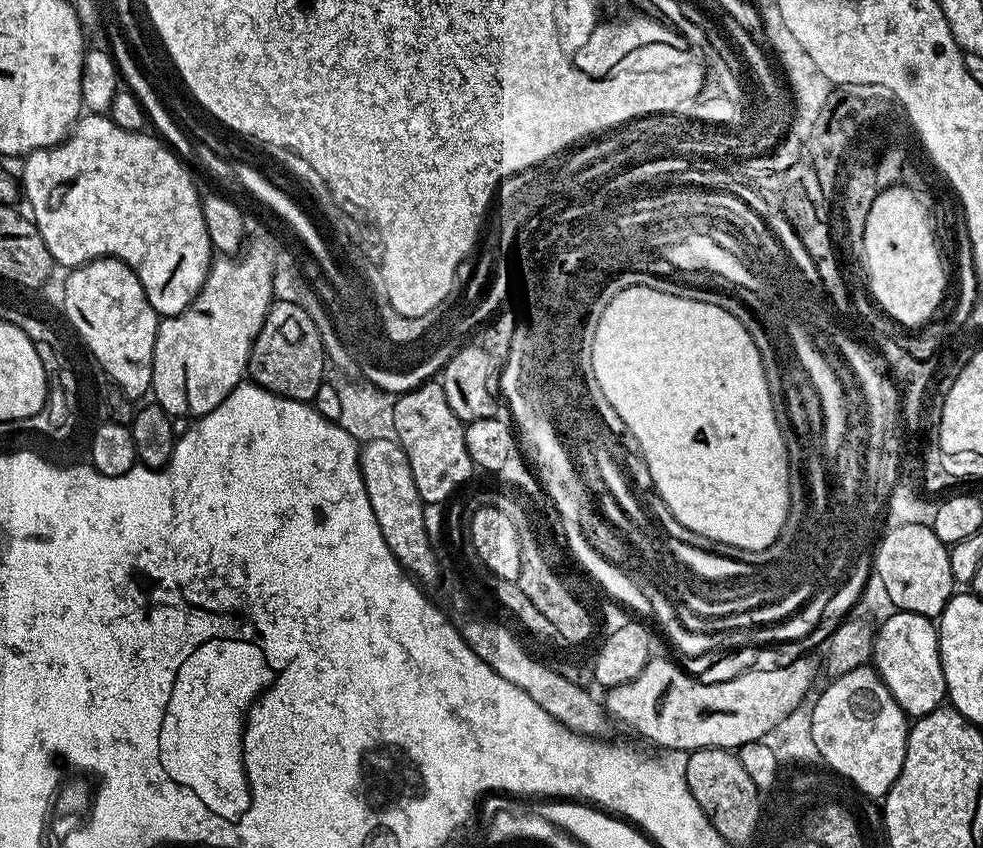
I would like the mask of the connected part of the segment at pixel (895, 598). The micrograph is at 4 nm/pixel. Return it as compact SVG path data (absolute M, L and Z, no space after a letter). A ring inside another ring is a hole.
M926 525L892 526L881 535L874 553L874 572L880 575L880 584L893 609L929 618L944 613L948 599L954 595L948 550L949 545L941 542L932 527Z

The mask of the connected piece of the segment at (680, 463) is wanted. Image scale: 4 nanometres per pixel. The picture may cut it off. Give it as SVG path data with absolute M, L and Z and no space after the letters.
M639 284L621 292L613 292L610 306L606 306L606 311L599 319L598 330L595 331L593 366L594 378L598 378L598 387L602 389L606 402L614 406L618 418L622 418L624 426L630 430L630 434L634 434L638 442L644 456L643 467L648 468L646 476L655 495L660 496L670 514L682 526L694 530L694 534L702 534L718 542L725 549L738 548L741 553L766 550L766 546L775 542L786 522L790 506L786 442L783 441L777 419L774 418L773 403L767 389L768 374L762 366L758 346L754 346L750 334L746 334L746 326L742 326L734 314L726 314L722 306L710 306L710 302L690 302L690 298L674 298L674 294L662 294L662 290L652 284Z

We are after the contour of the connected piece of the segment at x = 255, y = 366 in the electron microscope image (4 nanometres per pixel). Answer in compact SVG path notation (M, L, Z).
M291 298L277 299L262 322L262 330L250 354L247 375L251 383L270 390L274 395L291 400L315 401L318 390L326 382L326 357L318 326L310 322L310 314L302 306L294 306Z

